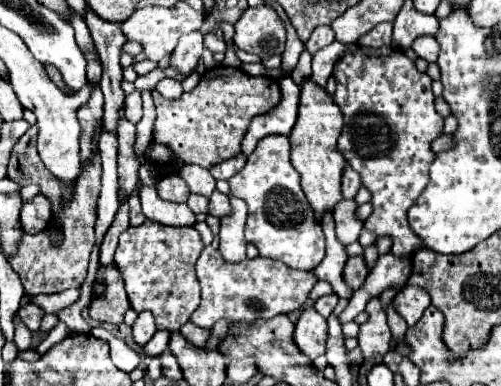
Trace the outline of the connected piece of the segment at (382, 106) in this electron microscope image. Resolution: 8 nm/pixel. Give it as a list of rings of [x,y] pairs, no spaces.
[[[359,46],[353,54],[345,54],[333,70],[337,80],[335,104],[341,108],[345,126],[339,136],[339,152],[345,156],[349,166],[359,172],[363,186],[371,192],[371,216],[363,222],[363,228],[377,234],[389,236],[393,246],[391,254],[409,256],[417,252],[423,244],[421,238],[411,230],[407,220],[407,210],[417,202],[421,190],[429,184],[429,168],[437,154],[431,150],[431,142],[443,134],[443,118],[433,106],[431,78],[419,72],[415,62],[409,60],[401,50],[393,48],[363,48]]]

